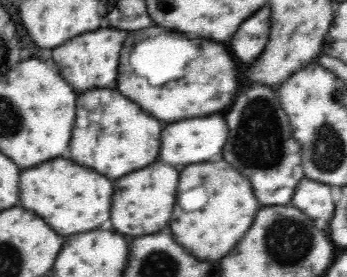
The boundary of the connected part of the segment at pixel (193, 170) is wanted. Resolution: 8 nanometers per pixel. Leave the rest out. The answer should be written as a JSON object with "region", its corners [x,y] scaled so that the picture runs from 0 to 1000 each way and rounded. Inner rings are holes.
{"region":[[[588,585],[588,592],[548,592],[524,606],[524,635],[513,657],[513,736],[501,744],[501,794],[490,794],[490,838],[513,852],[513,881],[524,895],[548,895],[559,924],[582,924],[582,939],[634,939],[657,924],[663,903],[697,866],[703,838],[720,823],[732,773],[744,765],[741,711],[726,700],[715,650],[686,628],[651,585]],[[588,671],[599,722],[576,758],[536,758],[524,751],[524,708],[548,700],[548,679]]]}

